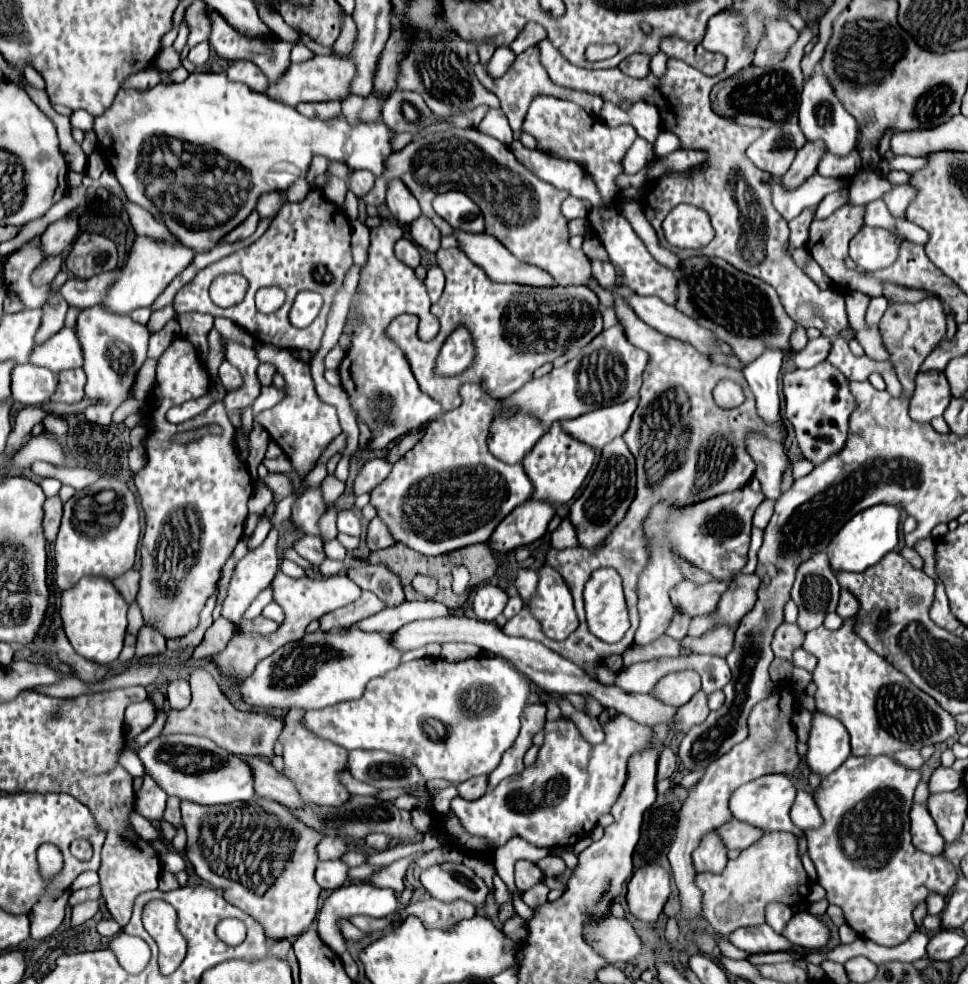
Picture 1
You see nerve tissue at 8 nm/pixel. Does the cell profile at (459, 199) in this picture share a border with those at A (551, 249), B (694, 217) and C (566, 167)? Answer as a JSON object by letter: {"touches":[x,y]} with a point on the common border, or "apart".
{"A":{"touches":[471,200]},"B":"apart","C":"apart"}

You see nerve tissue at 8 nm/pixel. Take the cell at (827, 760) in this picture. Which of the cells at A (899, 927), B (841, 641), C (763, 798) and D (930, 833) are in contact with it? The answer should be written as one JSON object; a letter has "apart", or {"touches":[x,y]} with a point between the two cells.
{"A":{"touches":[836,768]},"B":{"touches":[841,724]},"C":"apart","D":"apart"}

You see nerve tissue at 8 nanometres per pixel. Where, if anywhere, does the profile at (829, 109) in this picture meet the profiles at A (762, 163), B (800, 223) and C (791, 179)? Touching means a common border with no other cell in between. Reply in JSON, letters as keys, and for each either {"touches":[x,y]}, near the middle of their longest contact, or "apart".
{"A":{"touches":[802,131]},"B":"apart","C":{"touches":[821,140]}}

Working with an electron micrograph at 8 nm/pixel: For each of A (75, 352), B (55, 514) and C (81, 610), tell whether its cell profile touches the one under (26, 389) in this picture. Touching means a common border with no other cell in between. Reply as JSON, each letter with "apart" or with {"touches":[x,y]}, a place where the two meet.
{"A":{"touches":[43,367]},"B":"apart","C":"apart"}

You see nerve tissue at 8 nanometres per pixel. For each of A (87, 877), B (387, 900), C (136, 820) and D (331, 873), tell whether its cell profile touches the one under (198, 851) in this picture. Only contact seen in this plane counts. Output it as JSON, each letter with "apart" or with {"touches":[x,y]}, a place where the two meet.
{"A":"apart","B":{"touches":[318,909]},"C":"apart","D":{"touches":[315,877]}}

